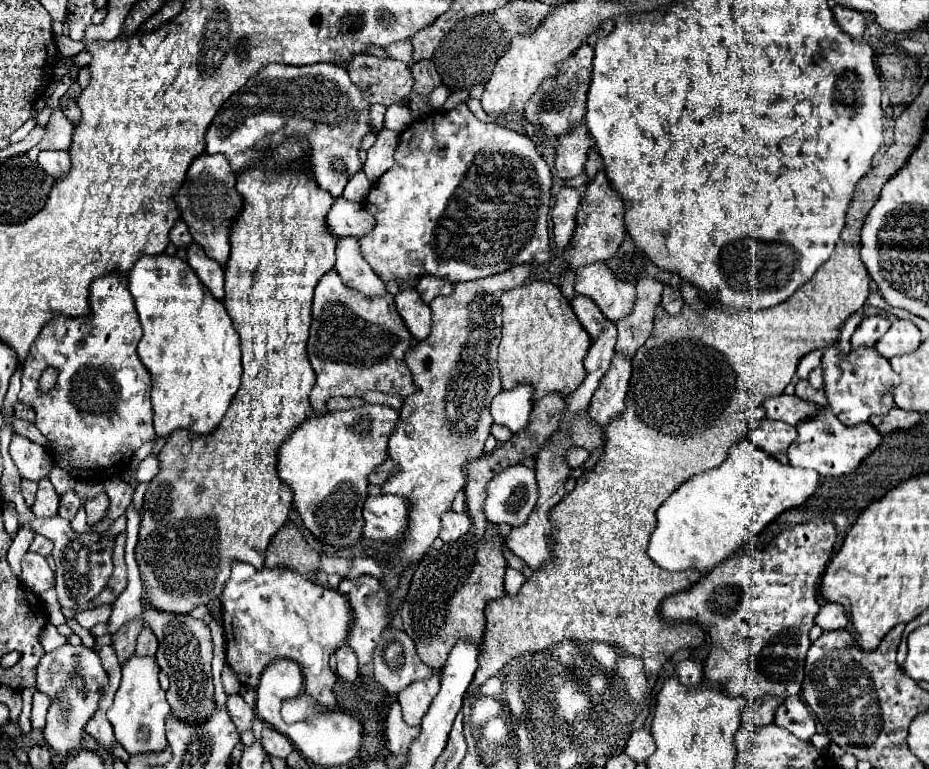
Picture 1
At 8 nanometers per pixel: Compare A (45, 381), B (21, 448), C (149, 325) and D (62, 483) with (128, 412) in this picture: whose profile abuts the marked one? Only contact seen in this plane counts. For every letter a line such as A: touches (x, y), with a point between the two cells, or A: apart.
A: touches (55, 381)
B: touches (50, 457)
C: touches (139, 357)
D: touches (65, 471)

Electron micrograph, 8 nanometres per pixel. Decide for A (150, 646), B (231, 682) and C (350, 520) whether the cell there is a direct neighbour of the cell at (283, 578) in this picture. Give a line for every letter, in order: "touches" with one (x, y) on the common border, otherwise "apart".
A: apart
B: touches (234, 673)
C: apart

